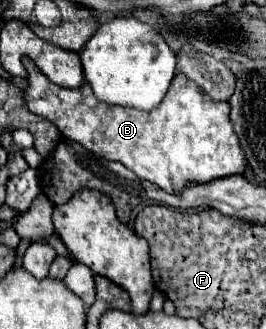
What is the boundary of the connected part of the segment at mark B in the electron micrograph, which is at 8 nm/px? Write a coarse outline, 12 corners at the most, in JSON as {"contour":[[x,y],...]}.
{"contour":[[24,58],[30,112],[182,194],[242,174],[230,104],[176,74],[160,108],[102,104]]}

